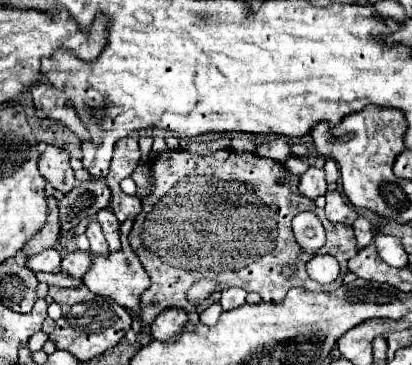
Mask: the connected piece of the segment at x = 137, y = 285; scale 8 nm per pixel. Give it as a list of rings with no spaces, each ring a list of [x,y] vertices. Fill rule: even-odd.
[[[124,237],[124,251],[118,253],[108,253],[108,255],[93,255],[92,265],[86,271],[86,275],[82,277],[82,283],[96,295],[102,297],[110,297],[116,303],[120,303],[126,309],[134,309],[138,313],[138,305],[140,305],[140,293],[144,289],[148,289],[148,275],[144,271],[144,267],[140,265],[140,259],[136,257],[136,253],[132,253],[128,239]]]

